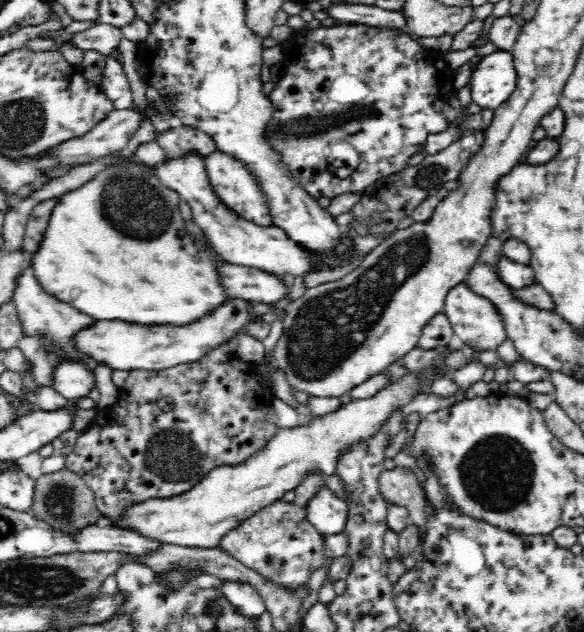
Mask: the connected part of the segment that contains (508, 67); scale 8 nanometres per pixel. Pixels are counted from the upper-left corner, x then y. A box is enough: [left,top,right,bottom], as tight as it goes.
[469,49,517,110]

